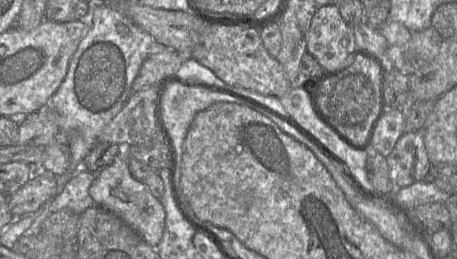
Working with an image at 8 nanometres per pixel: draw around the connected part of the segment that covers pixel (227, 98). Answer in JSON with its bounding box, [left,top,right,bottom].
[161,82,295,165]

